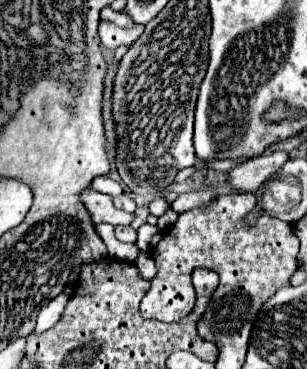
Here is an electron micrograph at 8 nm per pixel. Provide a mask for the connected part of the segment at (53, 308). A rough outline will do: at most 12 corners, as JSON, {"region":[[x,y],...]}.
{"region":[[56,296],[38,314],[38,332],[52,328],[60,320],[68,298]]}

